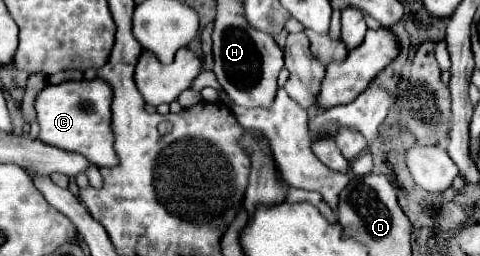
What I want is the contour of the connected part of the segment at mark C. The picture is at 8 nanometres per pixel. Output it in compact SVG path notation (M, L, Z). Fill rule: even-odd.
M100 79L46 85L36 95L34 103L40 125L40 139L54 147L80 153L96 167L114 167L118 163L118 157L114 151L114 135L110 129L110 101L112 89Z

